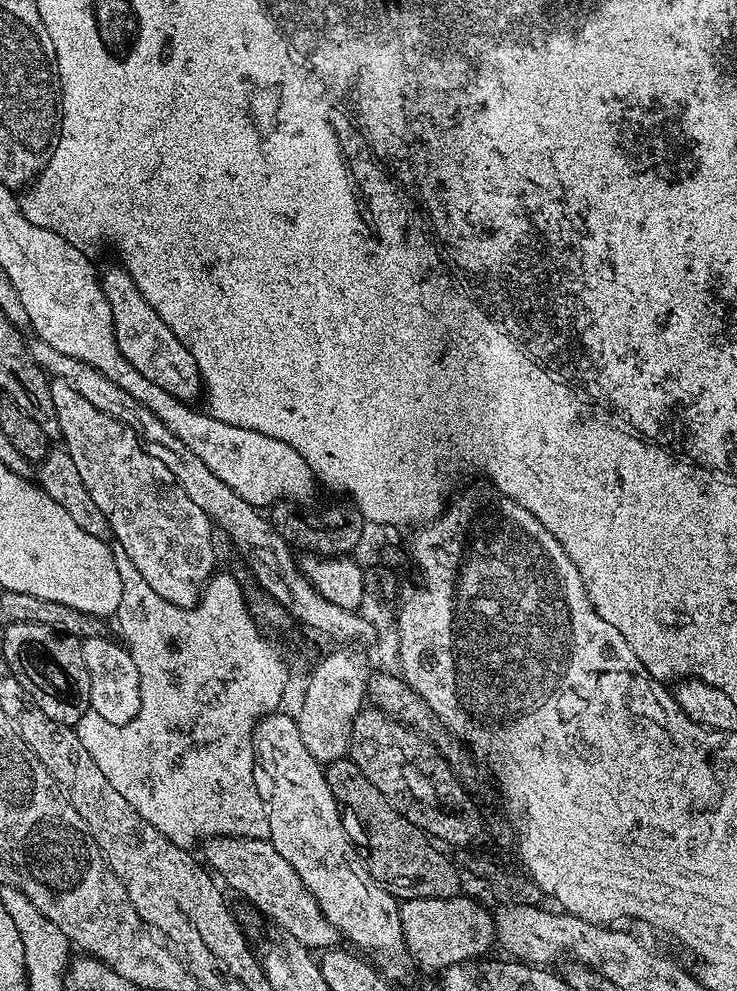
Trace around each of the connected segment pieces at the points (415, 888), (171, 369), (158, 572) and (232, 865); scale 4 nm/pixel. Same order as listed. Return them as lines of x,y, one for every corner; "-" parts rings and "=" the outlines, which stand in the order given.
347,758
331,760
324,768
324,777
340,808
346,834
356,845
366,870
376,884
381,884
400,902
410,899
450,899
461,895
461,873
457,865
453,861
452,865
435,848
437,845
427,832
402,818
402,814
398,814
398,810
394,810
394,806
390,806
382,794
378,794
378,786
374,786
374,782
370,782
370,778
358,770
354,761
=
123,266
115,267
108,268
105,272
103,270
100,285
106,294
106,302
110,302
112,325
122,358
126,358
126,362
130,362
130,366
134,366
134,370
138,370
142,378
150,378
154,386
162,386
162,390
185,402
195,401
195,396
201,395
202,381
198,362
194,362
194,354
190,354
190,350
186,350
186,346
178,342
174,330
170,330
170,326
166,326
166,322
158,318
150,302
142,298
128,271
=
65,380
51,381
50,396
60,427
62,448
74,458
83,486
86,486
98,510
106,516
111,539
122,545
130,562
134,562
134,570
142,574
155,593
175,606
194,607
200,601
204,585
212,579
217,567
216,548
212,545
212,521
205,512
198,510
198,506
194,506
194,502
190,502
190,497
186,490
182,490
182,486
178,486
174,474
170,474
170,470
166,470
158,458
144,449
140,439
126,425
119,424
114,418
102,414
102,410
90,406
90,402
86,402
86,398
82,398
82,394
78,394
78,390
74,390
74,386
=
212,836
207,837
201,847
203,863
222,882
224,880
232,889
259,906
286,932
284,934
289,939
308,950
323,950
337,945
336,928
322,914
316,899
306,890
297,871
274,849
270,840
246,839
244,836

